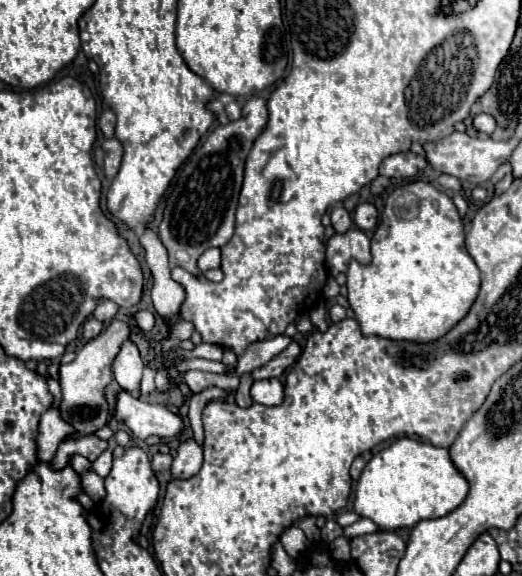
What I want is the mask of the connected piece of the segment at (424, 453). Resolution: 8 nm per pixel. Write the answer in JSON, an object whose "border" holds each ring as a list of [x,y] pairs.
{"border":[[[398,437],[388,449],[374,455],[354,491],[354,513],[372,519],[380,531],[414,527],[422,519],[438,519],[454,511],[468,495],[468,483],[452,465],[442,447],[410,437]]]}

